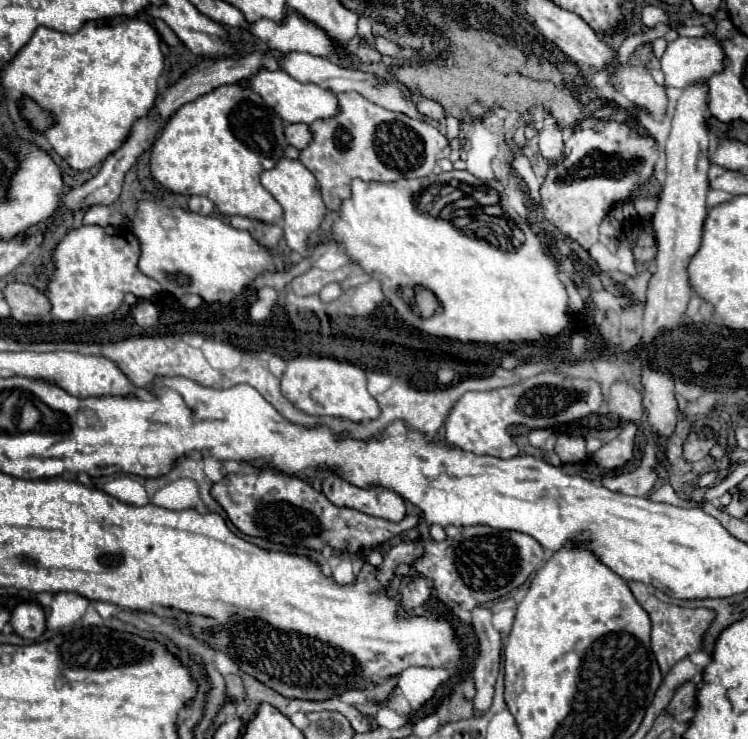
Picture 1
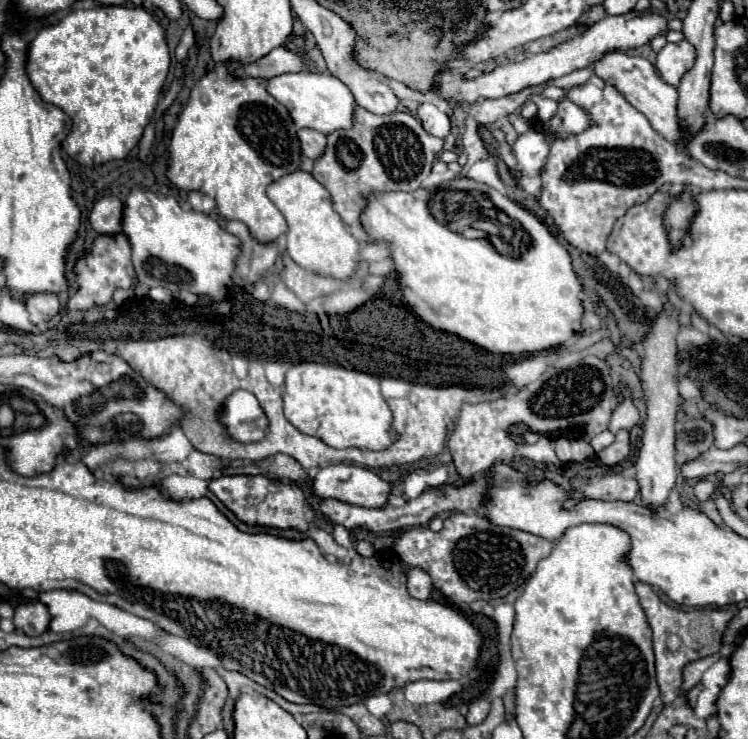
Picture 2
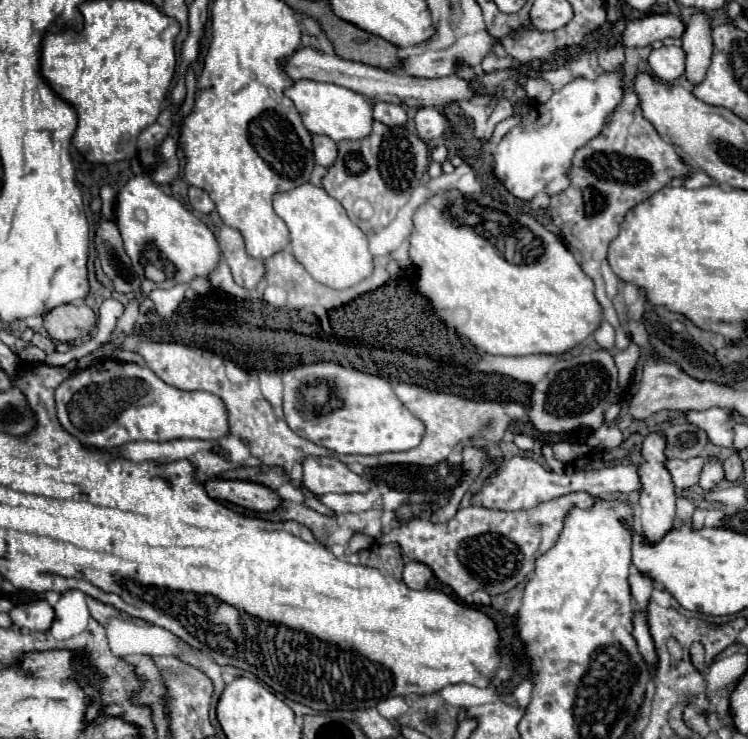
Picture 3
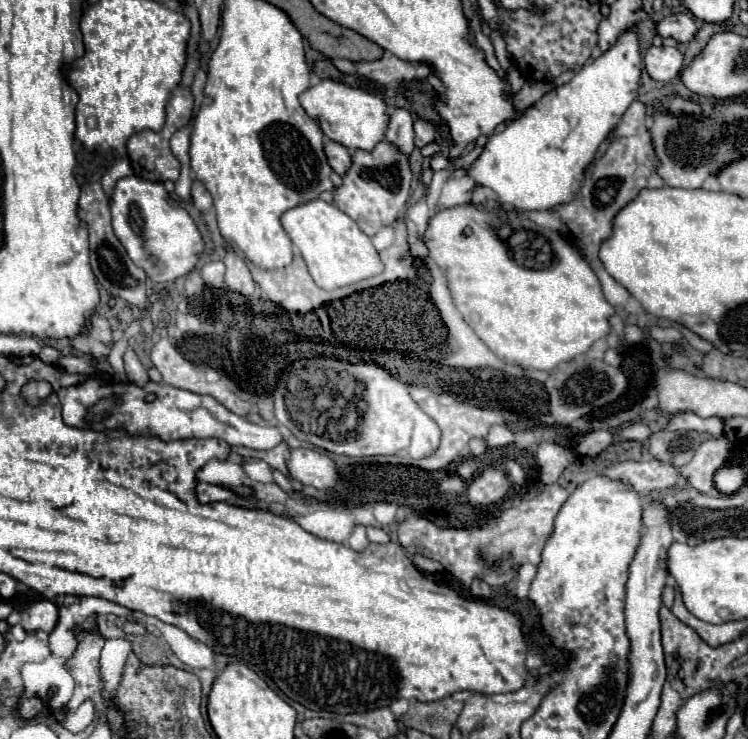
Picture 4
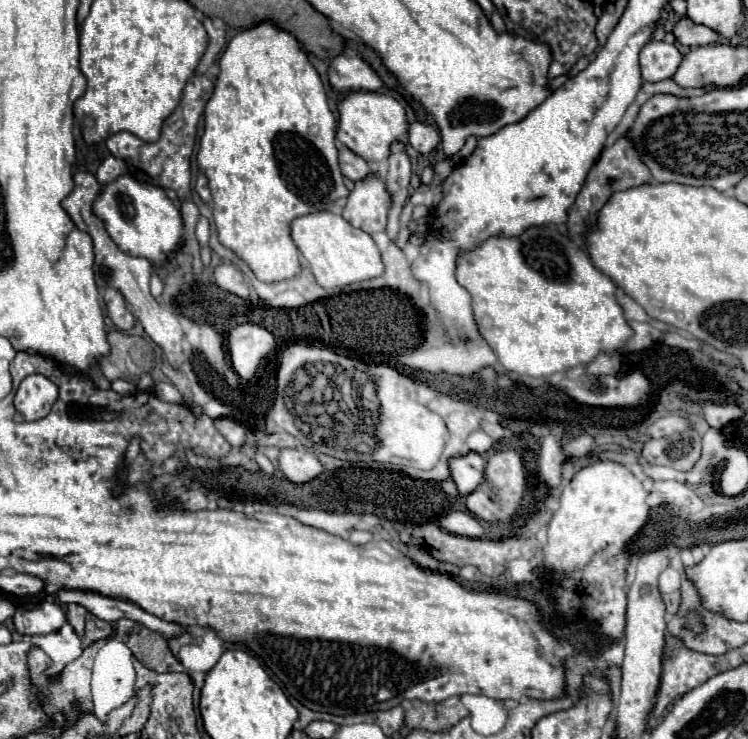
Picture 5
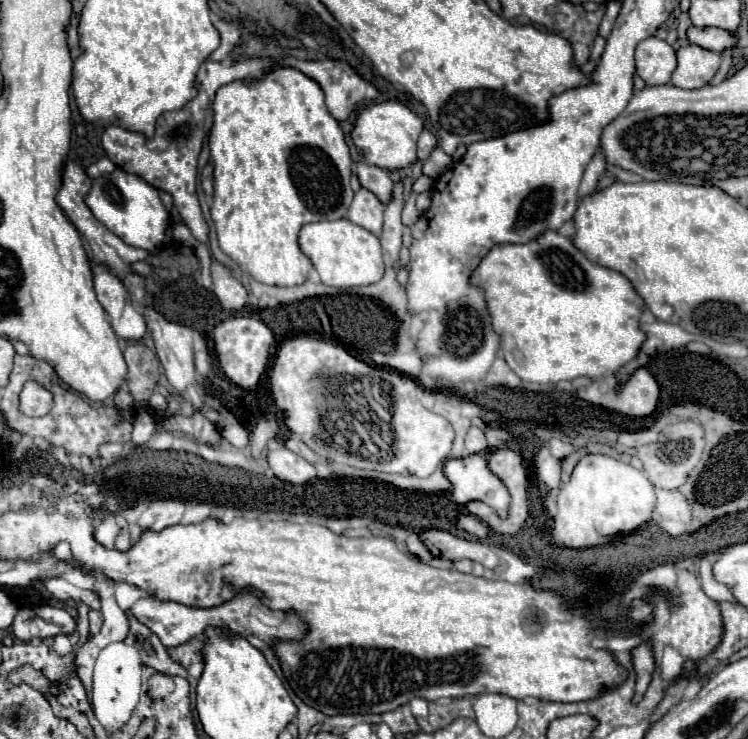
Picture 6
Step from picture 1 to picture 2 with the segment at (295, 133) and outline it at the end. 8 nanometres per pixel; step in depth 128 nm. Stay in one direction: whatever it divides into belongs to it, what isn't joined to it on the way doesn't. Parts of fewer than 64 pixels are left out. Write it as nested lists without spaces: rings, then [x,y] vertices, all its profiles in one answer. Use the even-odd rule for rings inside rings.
[[[300,128],[298,130],[298,140],[300,140],[300,148],[302,148],[302,154],[316,160],[324,146],[326,146],[326,136],[322,132],[316,132],[316,130],[310,130],[310,128]]]

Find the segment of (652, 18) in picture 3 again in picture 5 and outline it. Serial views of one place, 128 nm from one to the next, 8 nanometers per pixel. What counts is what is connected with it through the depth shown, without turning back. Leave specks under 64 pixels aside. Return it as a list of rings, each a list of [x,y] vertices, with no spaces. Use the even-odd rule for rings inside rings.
[[[682,18],[676,22],[672,34],[676,36],[676,40],[684,46],[708,46],[708,44],[716,44],[718,42],[718,32],[702,26],[702,24],[694,24],[690,18]]]

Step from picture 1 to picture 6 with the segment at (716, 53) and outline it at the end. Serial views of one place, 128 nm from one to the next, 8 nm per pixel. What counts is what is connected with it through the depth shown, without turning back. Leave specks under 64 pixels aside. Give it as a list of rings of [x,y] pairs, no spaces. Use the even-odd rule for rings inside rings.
[[[650,36],[636,46],[636,74],[648,86],[668,84],[674,70],[676,52],[668,42]]]

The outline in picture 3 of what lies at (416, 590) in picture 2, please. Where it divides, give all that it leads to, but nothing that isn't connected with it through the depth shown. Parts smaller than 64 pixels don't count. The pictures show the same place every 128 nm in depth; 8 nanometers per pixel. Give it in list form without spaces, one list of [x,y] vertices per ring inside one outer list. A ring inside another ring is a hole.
[[[408,562],[404,568],[404,582],[412,590],[424,590],[430,578],[432,578],[432,570],[426,564]]]

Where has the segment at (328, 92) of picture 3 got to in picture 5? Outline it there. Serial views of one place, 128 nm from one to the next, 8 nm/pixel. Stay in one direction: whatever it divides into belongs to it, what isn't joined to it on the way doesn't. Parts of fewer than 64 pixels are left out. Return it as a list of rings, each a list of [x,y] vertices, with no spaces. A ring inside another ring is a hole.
[[[346,92],[346,96],[338,102],[338,126],[336,126],[336,140],[342,142],[346,148],[356,152],[368,162],[380,162],[386,160],[390,154],[390,144],[394,140],[404,140],[408,146],[408,154],[412,158],[418,156],[418,152],[408,144],[408,120],[402,104],[394,100],[392,96],[378,94],[378,92]]]

